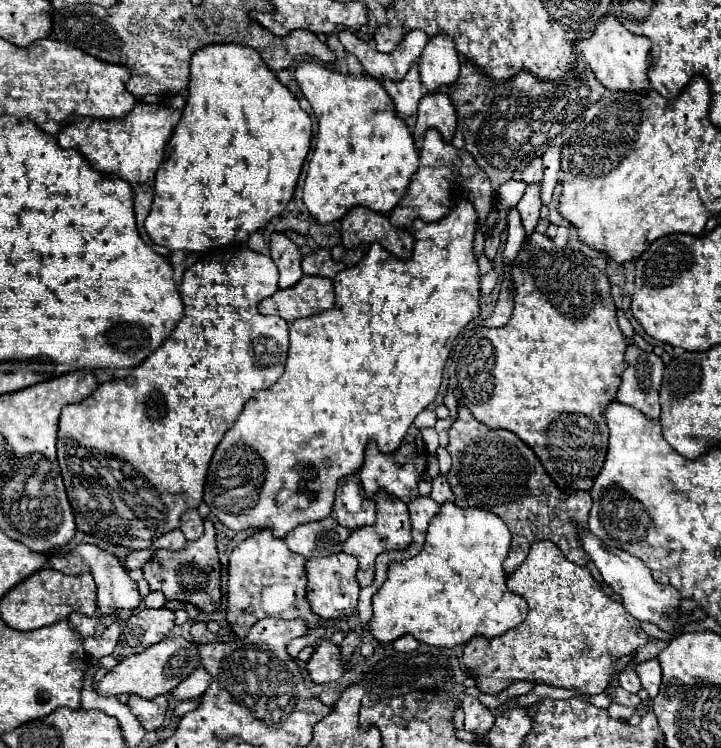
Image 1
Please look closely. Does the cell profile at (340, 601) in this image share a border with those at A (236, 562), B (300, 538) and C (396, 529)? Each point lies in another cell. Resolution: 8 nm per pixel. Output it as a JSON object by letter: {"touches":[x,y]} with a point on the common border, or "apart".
{"A":{"touches":[306,593]},"B":{"touches":[323,556]},"C":{"touches":[357,566]}}

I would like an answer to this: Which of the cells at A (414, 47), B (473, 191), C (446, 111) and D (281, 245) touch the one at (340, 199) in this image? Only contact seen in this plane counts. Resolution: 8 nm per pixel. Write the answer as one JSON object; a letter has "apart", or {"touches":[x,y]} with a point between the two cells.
{"A":{"touches":[371,76]},"B":{"touches":[407,184]},"C":{"touches":[413,139]},"D":"apart"}

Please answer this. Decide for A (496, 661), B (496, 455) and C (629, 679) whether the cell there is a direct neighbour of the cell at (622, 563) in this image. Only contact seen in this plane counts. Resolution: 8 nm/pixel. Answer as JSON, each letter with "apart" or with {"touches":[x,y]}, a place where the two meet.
{"A":{"touches":[630,613]},"B":{"touches":[580,542]},"C":"apart"}

